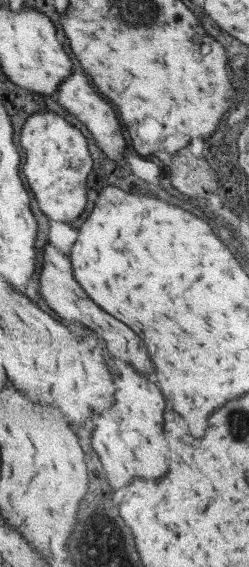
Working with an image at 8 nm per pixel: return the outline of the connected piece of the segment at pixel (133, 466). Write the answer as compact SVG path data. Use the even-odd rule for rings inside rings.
M124 368L126 372L115 377L116 396L114 406L100 416L98 426L92 434L92 446L102 460L102 466L112 490L128 486L132 478L162 478L168 472L166 458L166 440L164 440L164 398L160 390L150 384L144 376L136 374L132 368ZM116 424L116 426L114 426ZM110 428L110 432L106 432Z

